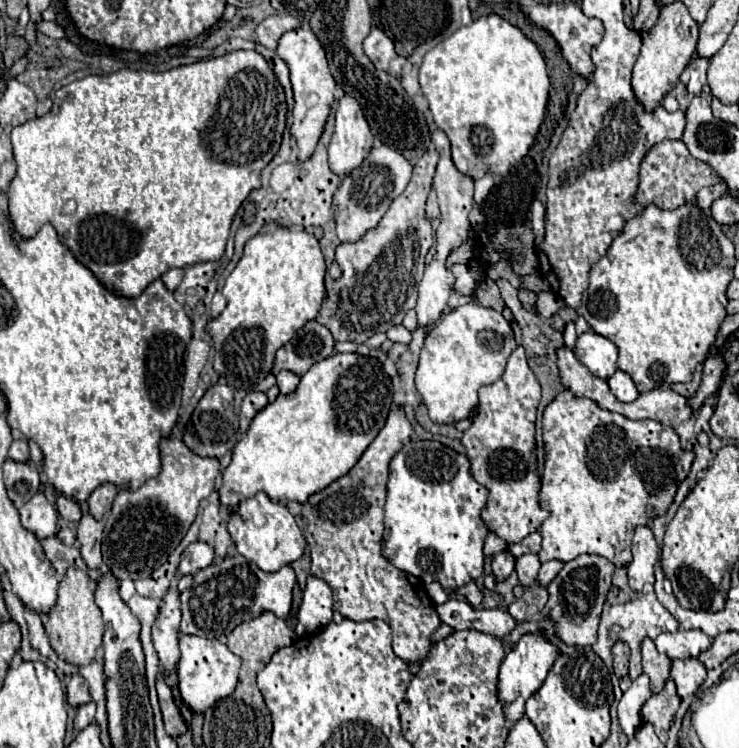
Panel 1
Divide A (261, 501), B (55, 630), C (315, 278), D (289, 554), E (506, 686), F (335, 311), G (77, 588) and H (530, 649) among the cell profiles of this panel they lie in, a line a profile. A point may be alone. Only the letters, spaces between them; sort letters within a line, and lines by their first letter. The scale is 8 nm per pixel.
A D
B G
C
E H
F

